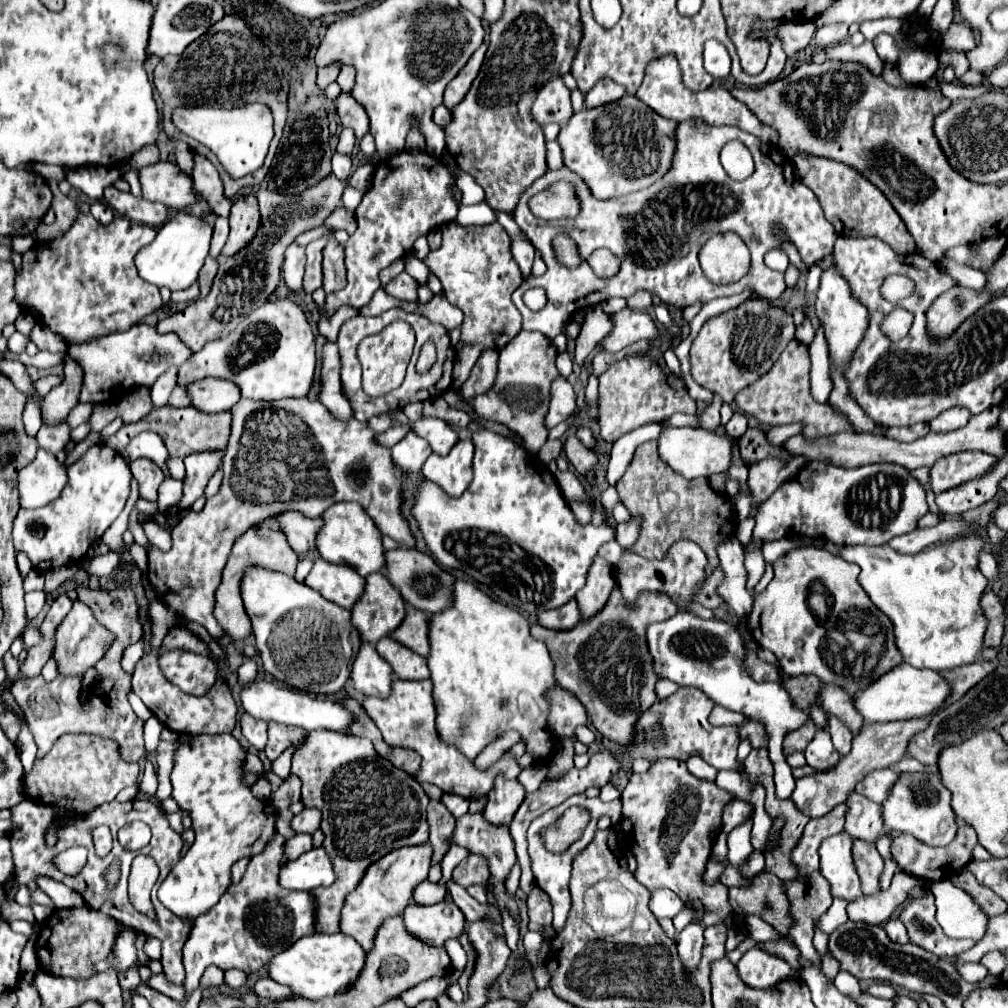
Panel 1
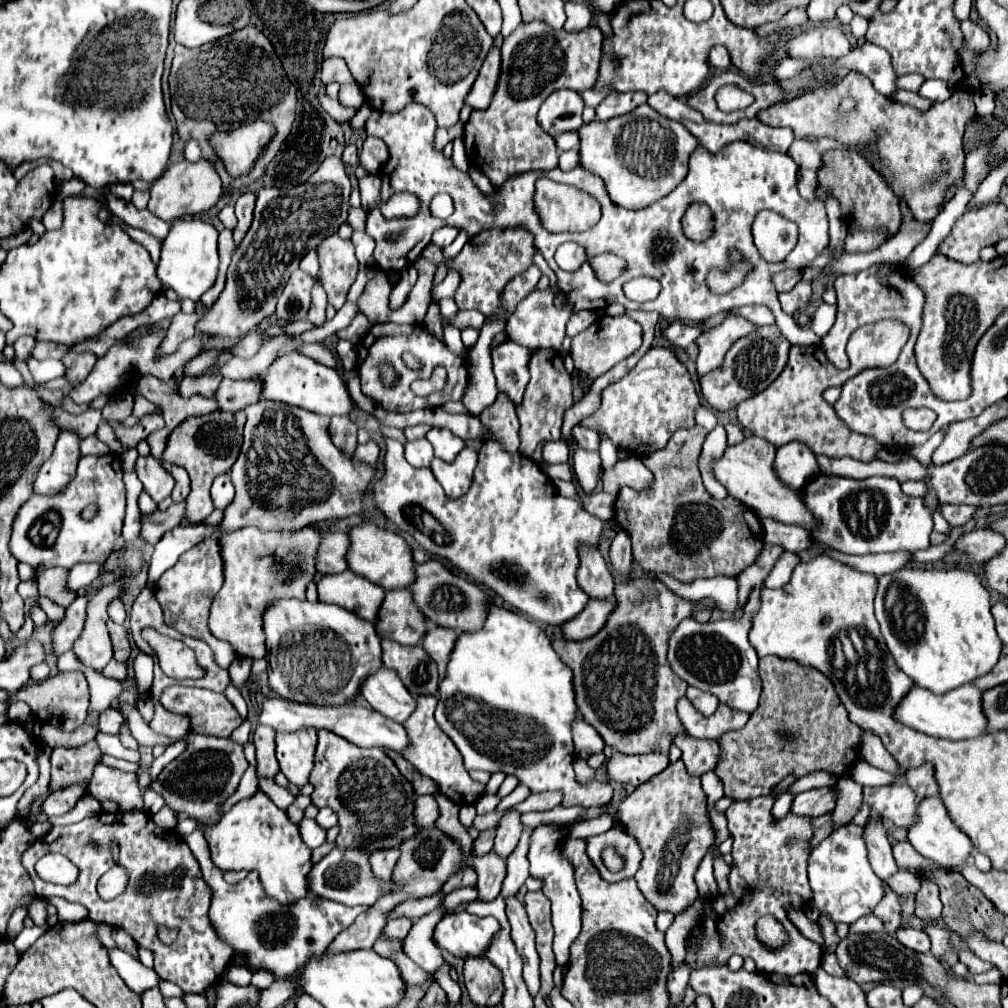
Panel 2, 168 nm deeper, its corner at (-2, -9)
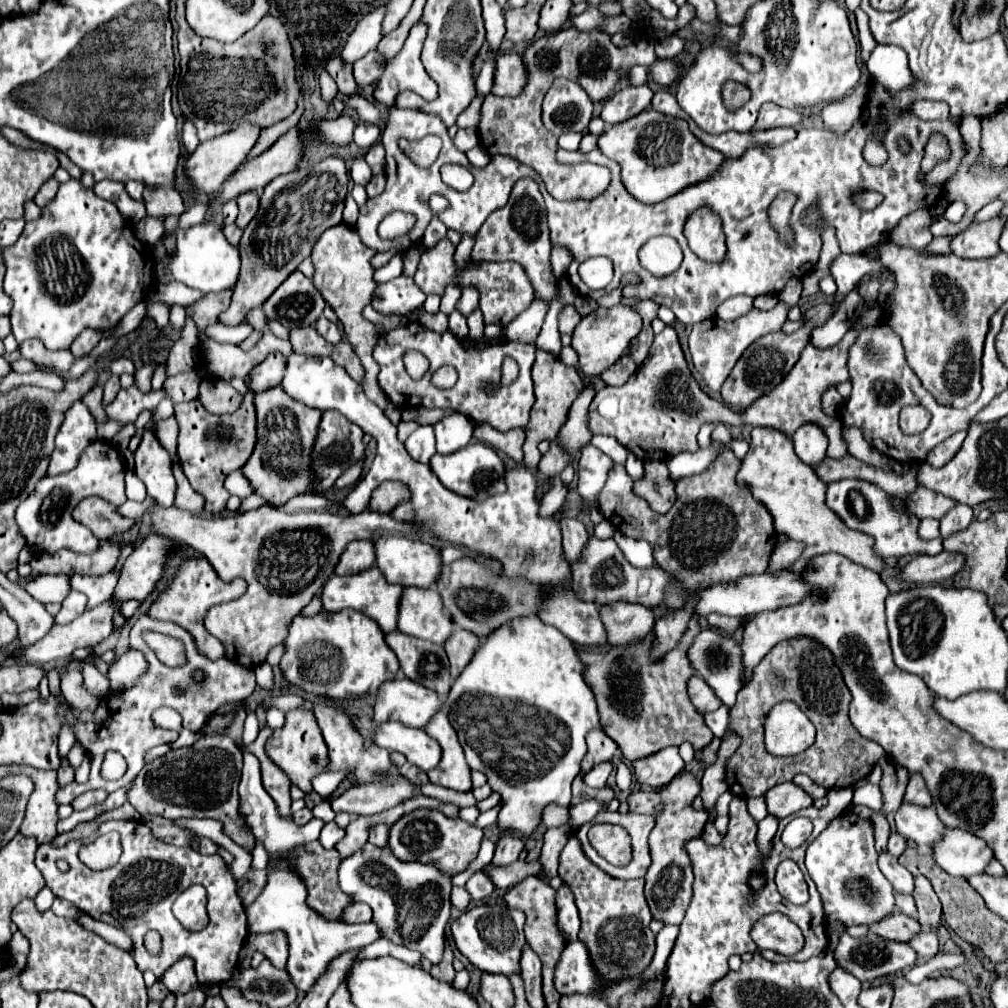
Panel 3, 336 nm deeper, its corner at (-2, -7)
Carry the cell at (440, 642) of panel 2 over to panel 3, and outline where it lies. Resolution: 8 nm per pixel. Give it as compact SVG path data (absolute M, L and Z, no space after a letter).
M456 629L454 635L446 641L444 649L446 649L448 659L450 659L452 679L456 679L462 673L462 667L466 667L470 663L478 645L480 645L480 639L466 629Z

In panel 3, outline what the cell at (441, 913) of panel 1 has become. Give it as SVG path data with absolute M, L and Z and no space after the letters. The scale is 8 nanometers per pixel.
M478 905L470 911L464 911L452 923L454 943L466 959L484 973L502 973L512 975L520 971L520 955L526 945L524 939L524 913L516 909L508 909L506 905Z

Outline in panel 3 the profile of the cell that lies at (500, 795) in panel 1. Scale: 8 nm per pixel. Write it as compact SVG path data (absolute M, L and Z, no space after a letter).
M506 835L506 839L500 839L496 845L496 853L494 853L494 865L502 867L502 865L510 865L514 861L518 861L520 851L524 849L522 839L510 839L510 835Z

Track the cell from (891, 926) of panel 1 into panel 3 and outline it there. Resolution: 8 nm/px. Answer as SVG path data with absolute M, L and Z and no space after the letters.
M922 931L922 935L916 935L910 941L910 947L918 953L918 957L924 957L924 959L940 953L940 943L934 931Z

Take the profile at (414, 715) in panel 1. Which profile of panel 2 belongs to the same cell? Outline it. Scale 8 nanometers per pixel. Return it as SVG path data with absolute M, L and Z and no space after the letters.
M418 695L416 697L416 709L414 713L406 719L404 729L408 733L410 745L402 751L402 755L426 777L434 779L438 783L440 793L444 793L448 799L452 799L454 803L462 805L474 805L482 795L484 795L484 785L470 779L468 771L464 769L462 763L462 755L458 753L458 749L454 747L454 743L444 737L444 733L438 729L434 718L434 709L436 709L438 697L436 695Z

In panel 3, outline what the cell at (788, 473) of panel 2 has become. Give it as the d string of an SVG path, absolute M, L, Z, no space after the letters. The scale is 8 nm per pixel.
M804 423L802 427L798 427L798 431L792 435L792 439L794 439L796 455L806 465L814 467L814 463L820 463L826 457L828 439L826 439L826 433L820 425Z

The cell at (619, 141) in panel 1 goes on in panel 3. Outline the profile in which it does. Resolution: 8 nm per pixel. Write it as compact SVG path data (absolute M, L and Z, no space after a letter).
M642 111L626 123L618 123L604 131L598 139L604 155L622 167L622 183L642 203L660 203L682 189L712 177L724 163L724 155L702 145L688 129L684 119L666 117L658 111Z

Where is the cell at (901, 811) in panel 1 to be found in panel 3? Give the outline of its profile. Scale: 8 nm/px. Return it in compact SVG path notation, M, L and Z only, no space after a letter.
M946 829L946 835L938 847L934 847L936 863L954 877L970 879L972 875L984 873L988 863L994 859L994 851L986 841L970 835L962 829Z

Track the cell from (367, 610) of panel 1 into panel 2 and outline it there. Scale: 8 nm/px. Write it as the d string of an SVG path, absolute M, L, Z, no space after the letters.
M390 589L378 609L376 633L382 639L392 639L400 645L418 645L426 633L422 613L412 601L408 589Z

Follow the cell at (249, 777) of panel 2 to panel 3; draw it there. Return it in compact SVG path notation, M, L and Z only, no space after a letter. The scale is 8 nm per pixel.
M248 713L244 725L244 743L252 743L258 737L258 717L256 713Z

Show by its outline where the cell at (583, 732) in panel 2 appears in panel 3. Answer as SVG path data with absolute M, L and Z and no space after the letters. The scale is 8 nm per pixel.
M602 729L590 731L590 735L586 735L586 741L588 741L588 753L582 761L580 773L588 773L598 763L612 761L616 751L618 751L618 745L608 735L604 735Z

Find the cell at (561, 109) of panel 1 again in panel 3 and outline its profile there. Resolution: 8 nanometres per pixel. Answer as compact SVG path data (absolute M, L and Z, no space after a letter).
M556 79L542 103L542 121L550 133L560 137L568 131L586 131L592 103L586 91L568 79Z

